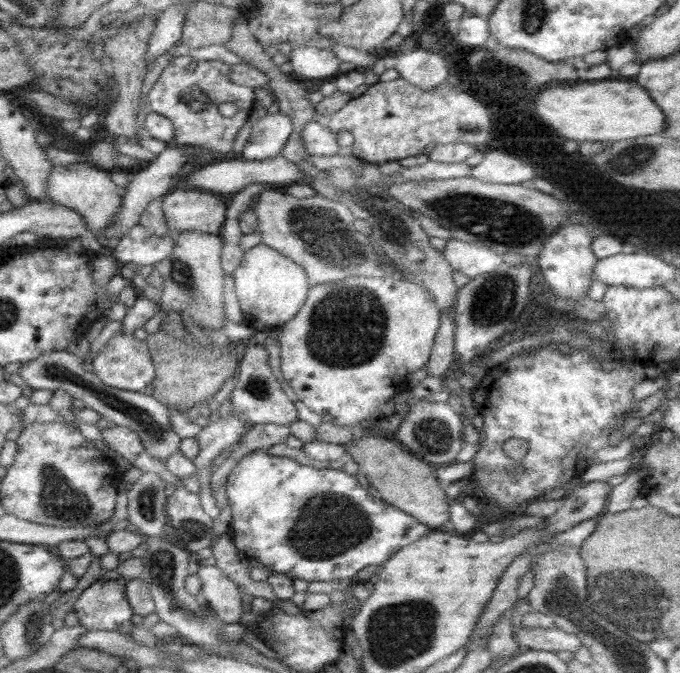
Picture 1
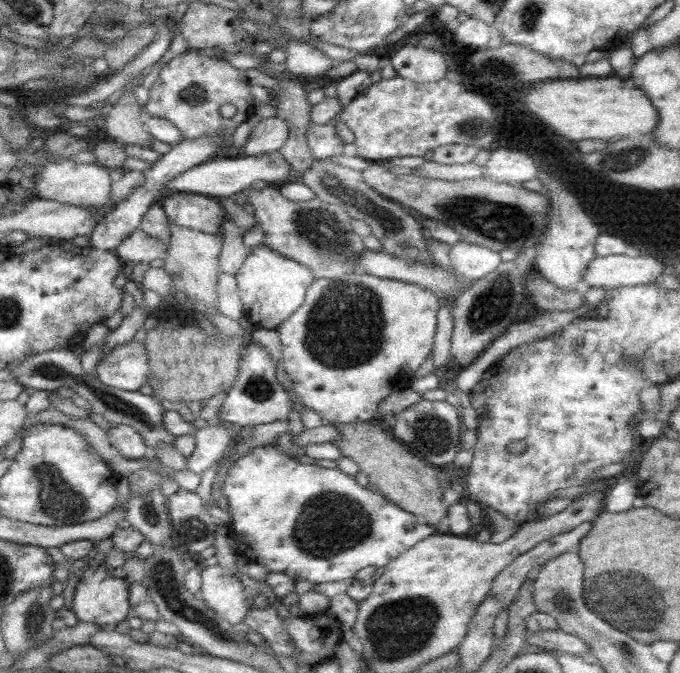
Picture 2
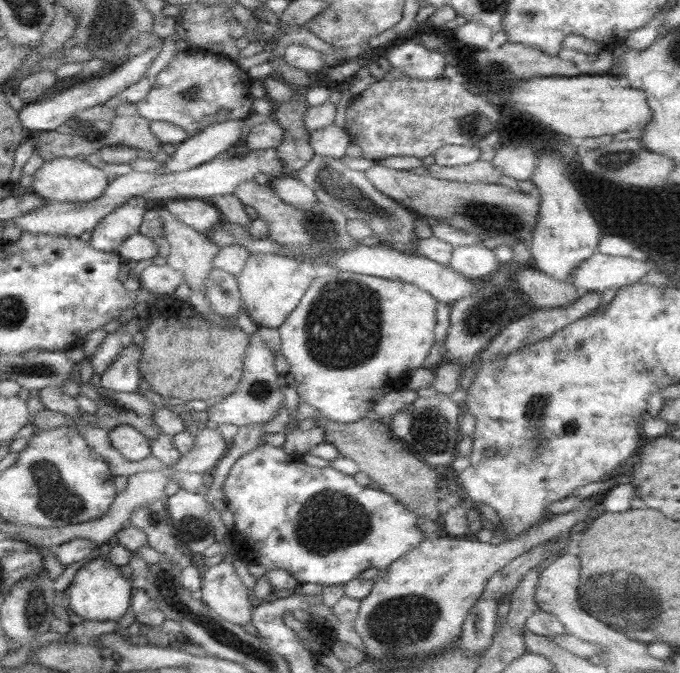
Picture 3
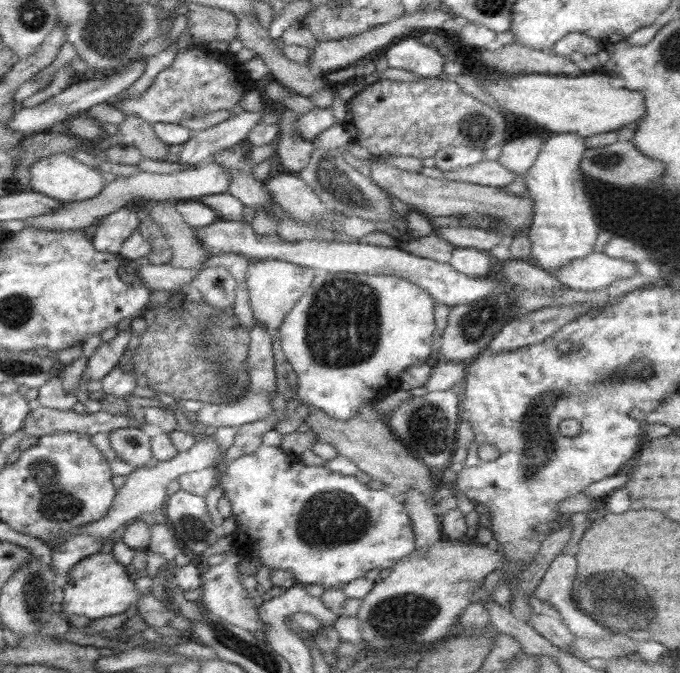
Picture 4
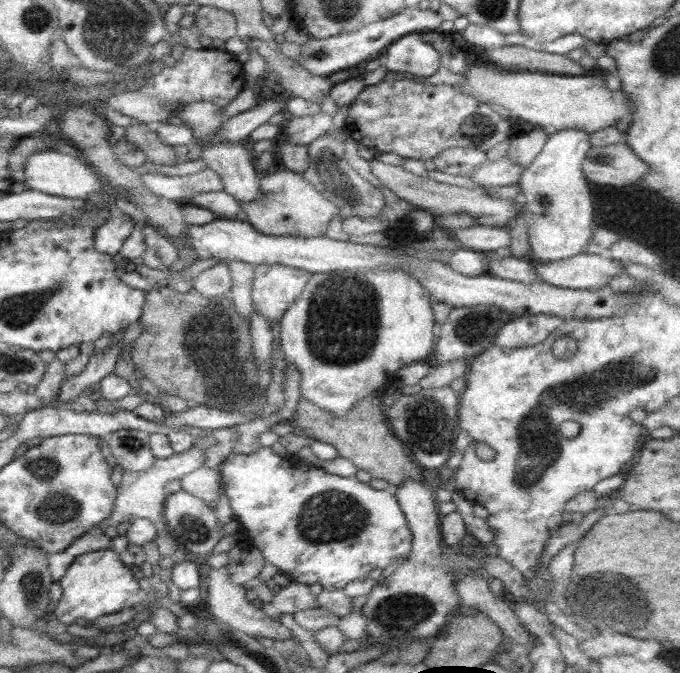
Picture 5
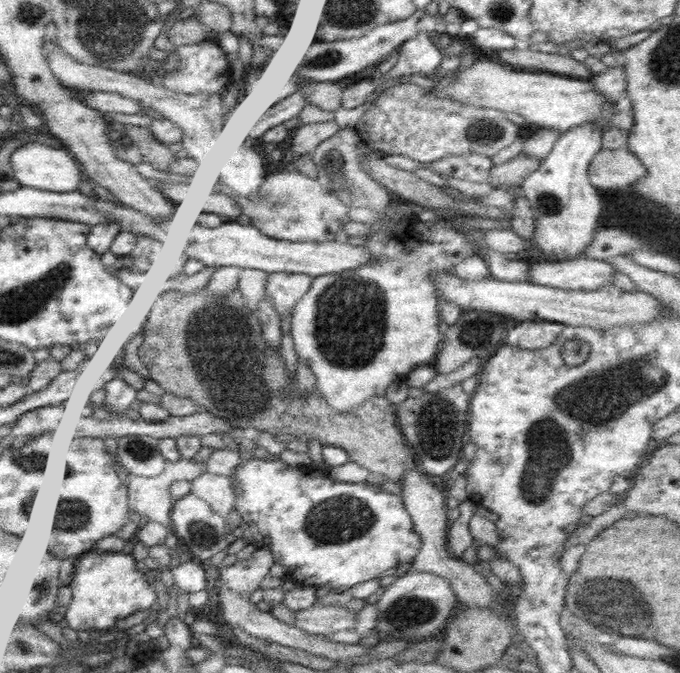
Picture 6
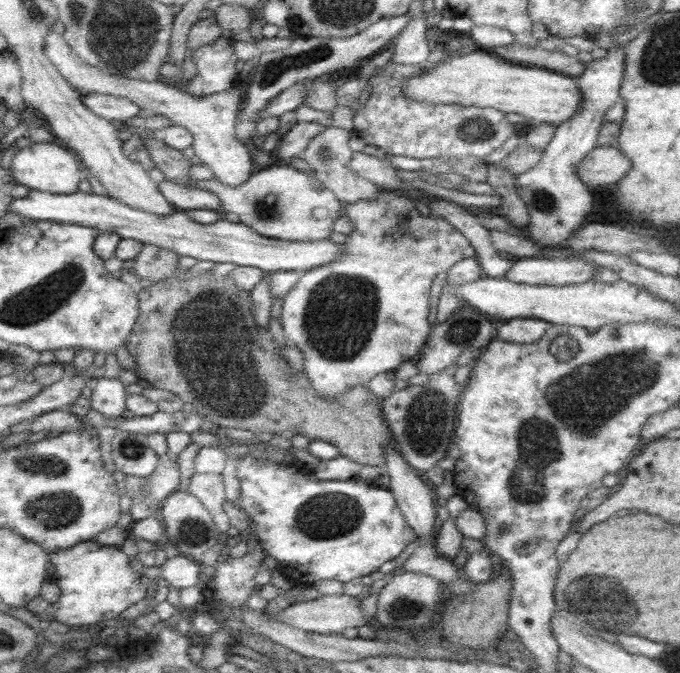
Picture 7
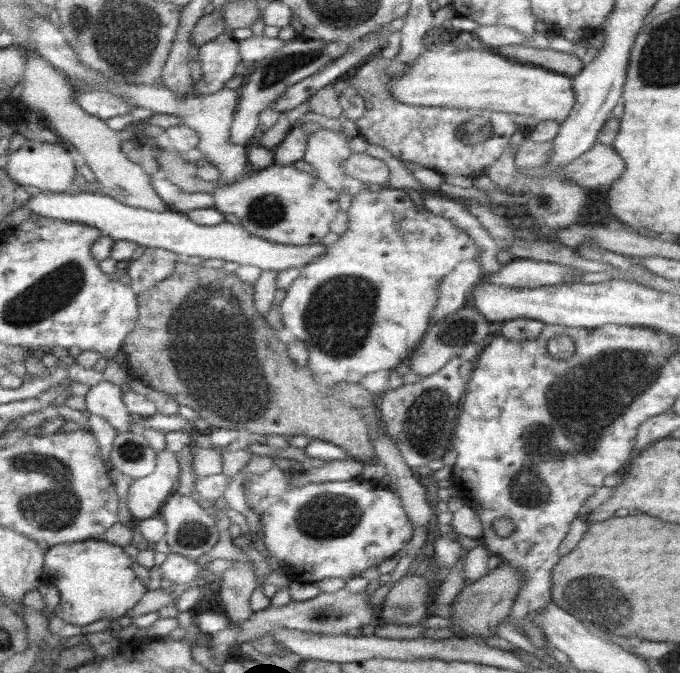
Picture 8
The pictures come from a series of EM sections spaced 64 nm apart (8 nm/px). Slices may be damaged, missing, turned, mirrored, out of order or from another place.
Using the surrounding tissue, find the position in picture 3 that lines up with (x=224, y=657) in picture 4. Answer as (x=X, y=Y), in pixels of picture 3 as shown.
(x=224, y=657)

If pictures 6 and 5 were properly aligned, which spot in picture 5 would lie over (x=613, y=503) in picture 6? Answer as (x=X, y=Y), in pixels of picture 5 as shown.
(x=604, y=499)

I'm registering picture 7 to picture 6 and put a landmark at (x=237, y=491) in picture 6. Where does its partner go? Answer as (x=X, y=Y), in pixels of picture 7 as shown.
(x=228, y=487)

